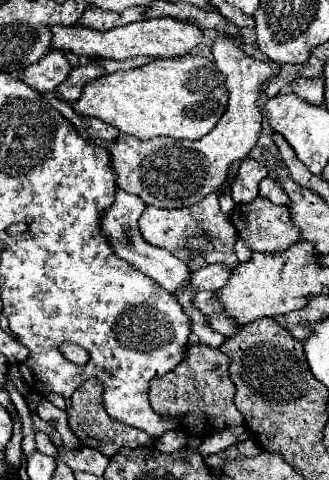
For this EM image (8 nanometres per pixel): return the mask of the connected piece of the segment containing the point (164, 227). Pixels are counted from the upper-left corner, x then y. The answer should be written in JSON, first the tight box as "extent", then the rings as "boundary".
{"extent":[139,193,239,269],"boundary":[[[215,193],[207,195],[201,203],[193,207],[185,207],[185,209],[147,207],[139,219],[139,229],[147,243],[151,243],[153,247],[171,251],[175,257],[179,257],[187,265],[195,257],[203,257],[209,265],[217,263],[229,269],[235,269],[239,265],[239,259],[235,255],[237,231],[229,223],[229,217],[219,209],[219,201]]]}

